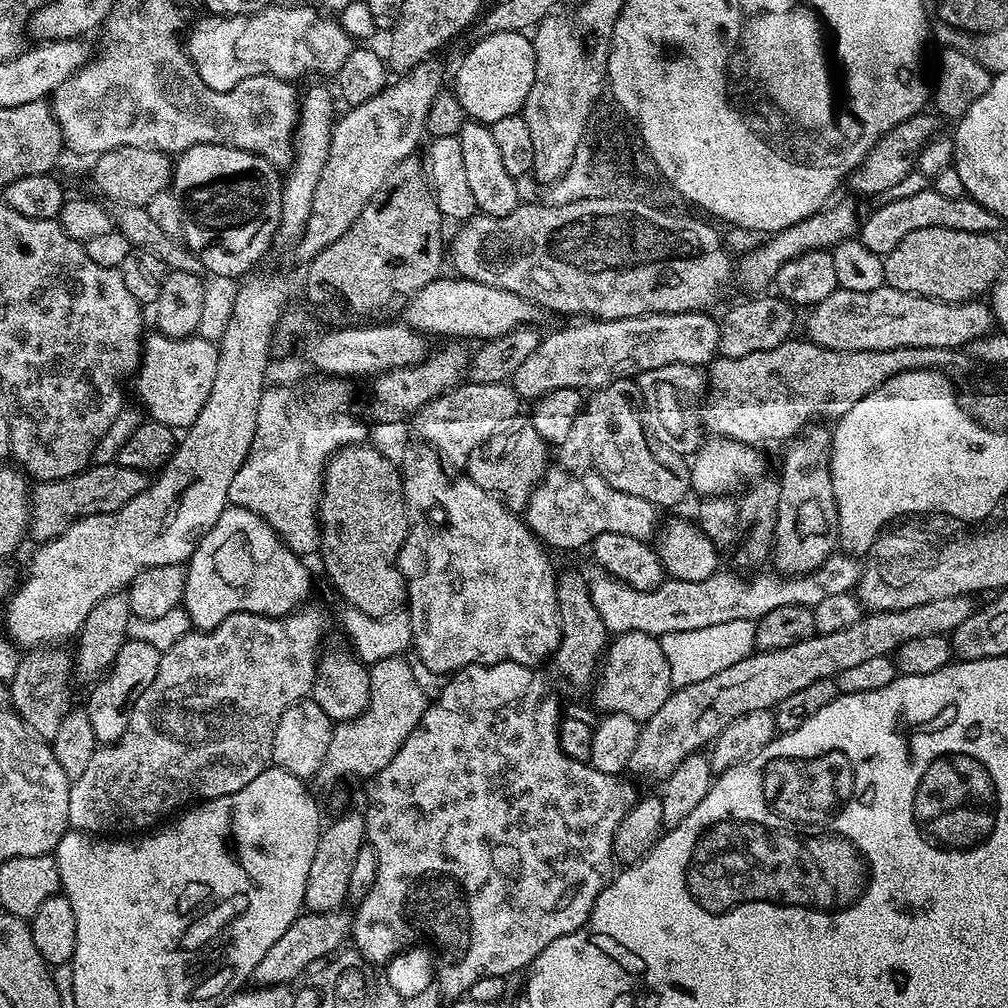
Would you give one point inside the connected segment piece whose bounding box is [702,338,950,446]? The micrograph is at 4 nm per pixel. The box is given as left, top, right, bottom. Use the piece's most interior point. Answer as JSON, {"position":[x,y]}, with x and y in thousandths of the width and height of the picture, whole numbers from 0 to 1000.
{"position":[768,391]}

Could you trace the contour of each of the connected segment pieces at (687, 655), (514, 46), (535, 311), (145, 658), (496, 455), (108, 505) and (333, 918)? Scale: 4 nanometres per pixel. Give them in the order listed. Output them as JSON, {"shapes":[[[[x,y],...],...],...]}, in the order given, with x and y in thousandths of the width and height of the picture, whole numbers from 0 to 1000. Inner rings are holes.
{"shapes":[[[[745,615],[716,617],[716,621],[696,621],[696,625],[677,625],[669,631],[654,632],[657,649],[665,657],[665,673],[668,684],[688,681],[688,677],[700,677],[707,669],[736,657],[750,643],[750,621]]],[[[491,32],[488,36],[476,38],[476,41],[461,54],[460,61],[452,71],[450,90],[454,101],[458,101],[461,116],[487,125],[497,117],[506,117],[519,112],[522,93],[526,93],[526,85],[530,85],[530,46],[527,39],[518,32]]],[[[435,276],[419,288],[415,288],[404,299],[400,320],[412,329],[429,333],[469,333],[472,339],[488,337],[491,333],[501,333],[506,327],[531,322],[538,313],[537,307],[522,296],[506,288],[494,288],[478,280],[447,276]]],[[[126,634],[117,645],[110,663],[96,674],[99,676],[92,681],[85,696],[85,703],[95,733],[100,739],[111,738],[117,732],[121,732],[129,716],[131,699],[139,691],[141,685],[145,685],[145,681],[153,677],[157,669],[160,650],[161,647],[147,637]]],[[[517,411],[486,431],[486,435],[482,435],[482,438],[478,438],[478,442],[474,442],[470,450],[466,450],[462,472],[478,482],[478,486],[495,492],[509,508],[516,510],[523,505],[528,485],[536,479],[545,460],[545,441],[541,440],[538,431],[530,427],[527,416]]],[[[118,458],[91,460],[76,472],[37,479],[30,488],[27,527],[36,538],[53,536],[83,512],[121,506],[121,502],[137,494],[137,490],[141,490],[141,486],[145,486],[148,479],[148,469],[139,468],[136,464],[126,464]]],[[[303,904],[288,918],[284,927],[264,942],[264,950],[252,958],[250,972],[258,978],[269,978],[272,976],[289,977],[289,972],[294,972],[303,967],[305,958],[312,951],[328,949],[338,939],[336,938],[347,925],[347,913],[343,908],[337,909],[336,904],[331,905],[308,905]]]]}

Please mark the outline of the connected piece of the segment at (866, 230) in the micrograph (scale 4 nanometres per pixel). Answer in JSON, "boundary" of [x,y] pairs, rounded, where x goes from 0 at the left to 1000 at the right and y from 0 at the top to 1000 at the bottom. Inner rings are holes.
{"boundary":[[[923,185],[915,188],[915,192],[906,192],[903,196],[878,197],[879,200],[874,206],[866,208],[862,214],[856,215],[851,227],[851,237],[859,248],[866,249],[867,252],[878,255],[899,236],[899,232],[907,232],[907,228],[919,228],[920,226],[934,226],[935,228],[958,228],[958,232],[981,232],[987,231],[988,225],[994,222],[991,214],[986,213],[978,204],[974,204],[963,194],[956,193],[949,198],[938,196],[931,192]]]}

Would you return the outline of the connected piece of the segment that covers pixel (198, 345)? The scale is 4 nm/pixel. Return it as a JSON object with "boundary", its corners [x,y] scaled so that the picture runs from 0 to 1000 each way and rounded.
{"boundary":[[[195,331],[182,337],[148,332],[141,342],[141,356],[133,377],[135,389],[143,399],[142,408],[156,421],[172,427],[186,427],[196,411],[200,411],[204,395],[208,395],[212,371],[216,371],[217,350],[217,344],[211,338],[202,337]]]}

